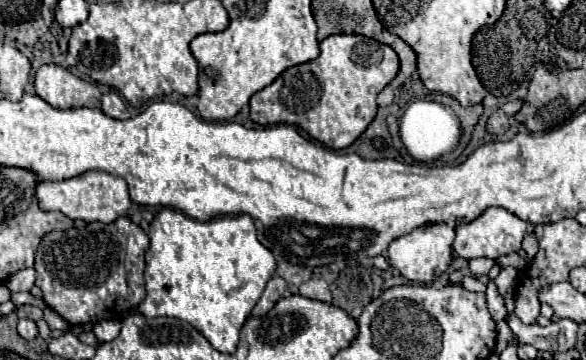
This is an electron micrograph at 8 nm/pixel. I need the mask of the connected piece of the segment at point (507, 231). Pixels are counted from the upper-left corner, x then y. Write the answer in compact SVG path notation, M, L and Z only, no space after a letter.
M487 208L477 220L463 224L457 228L457 238L453 242L453 250L457 256L471 260L471 258L497 258L503 254L517 252L521 248L521 242L527 234L527 222L517 218L515 214L507 212L505 208Z

